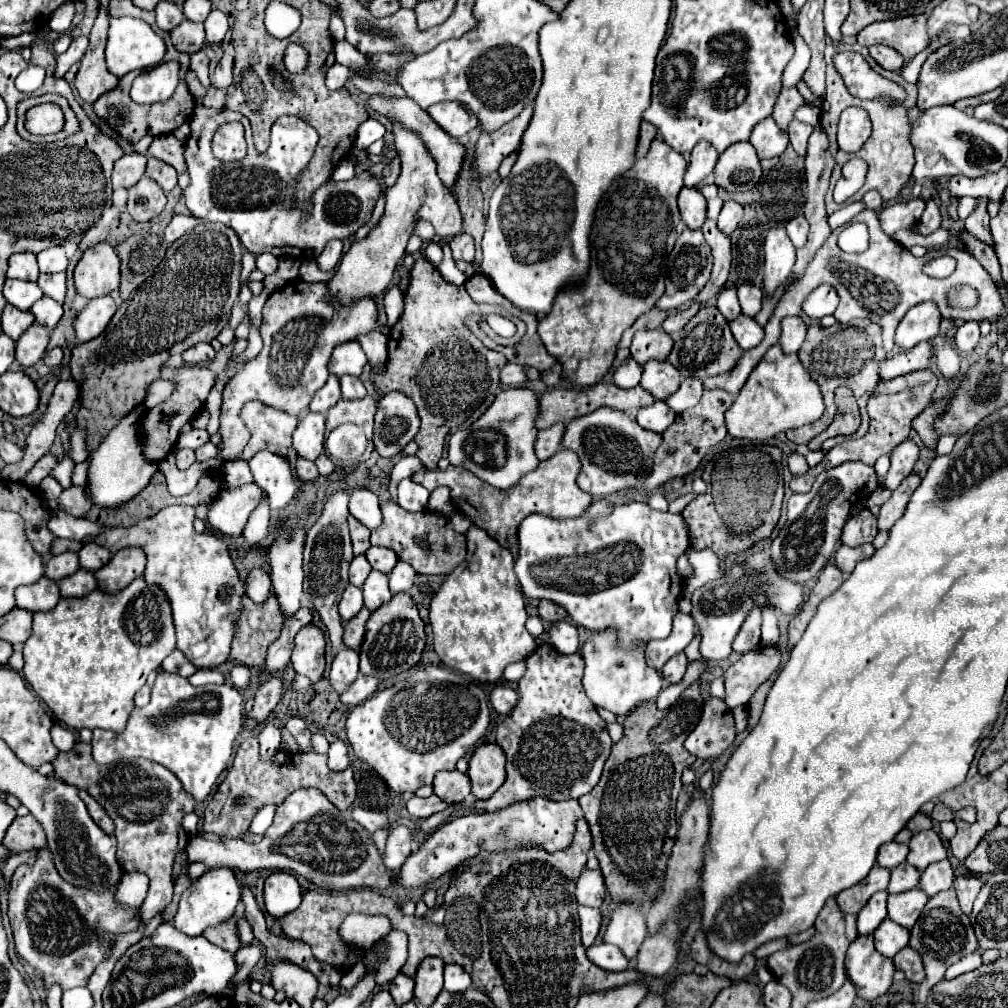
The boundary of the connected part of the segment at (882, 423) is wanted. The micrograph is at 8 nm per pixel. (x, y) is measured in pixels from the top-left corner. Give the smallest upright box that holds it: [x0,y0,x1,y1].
[790,370,938,492]

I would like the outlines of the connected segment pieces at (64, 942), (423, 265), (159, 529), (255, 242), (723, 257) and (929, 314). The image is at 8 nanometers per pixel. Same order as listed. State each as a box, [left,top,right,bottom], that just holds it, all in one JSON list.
[[8,846,140,990],[374,256,506,470],[82,506,246,668],[184,106,384,260],[686,220,732,308],[896,302,942,350]]

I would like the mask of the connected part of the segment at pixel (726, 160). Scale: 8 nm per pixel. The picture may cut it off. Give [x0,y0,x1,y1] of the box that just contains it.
[714,142,762,192]

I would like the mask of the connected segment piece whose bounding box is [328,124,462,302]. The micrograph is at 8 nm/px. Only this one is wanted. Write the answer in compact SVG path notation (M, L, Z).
M396 124L394 140L402 160L402 170L396 184L386 190L386 210L380 222L368 232L368 236L360 242L354 242L352 248L342 256L334 278L328 282L332 294L344 302L352 300L354 296L376 296L390 284L396 264L406 254L406 242L416 226L416 220L430 222L436 234L442 238L452 238L462 232L462 214L458 210L458 204L440 182L436 164L428 154L424 142L410 130L404 130Z

